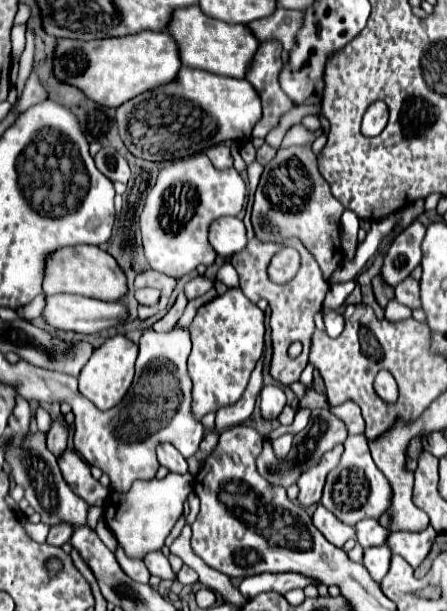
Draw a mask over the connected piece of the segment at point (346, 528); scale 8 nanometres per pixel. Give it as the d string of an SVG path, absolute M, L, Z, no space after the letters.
M321 503L317 505L313 513L315 527L325 535L327 541L331 541L337 547L343 547L347 539L355 539L355 529L351 525L343 525L331 511L327 511Z

